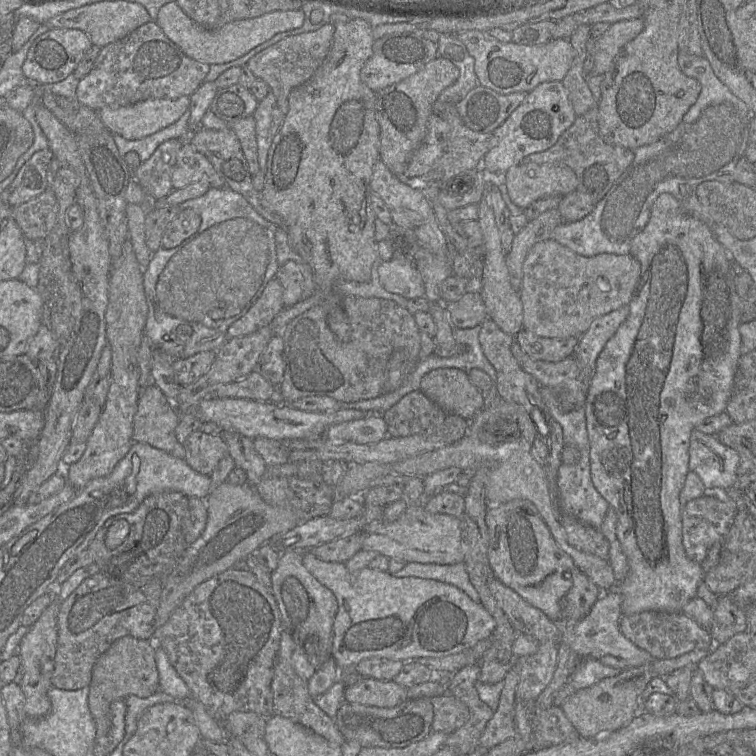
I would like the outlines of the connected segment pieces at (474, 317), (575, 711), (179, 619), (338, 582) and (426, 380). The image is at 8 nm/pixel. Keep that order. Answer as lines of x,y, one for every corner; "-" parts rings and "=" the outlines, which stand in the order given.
465,292
458,300
445,304
450,323
454,328
473,328
480,326
488,318
481,294
=
713,649
693,650
672,659
653,660
639,667
622,671
615,677
576,691
567,698
561,708
581,737
596,738
627,726
635,717
638,697
654,677
665,677
680,668
694,668
=
230,568
200,584
172,612
167,622
155,631
154,637
151,640
154,641
156,647
162,647
162,649
167,653
170,662
186,682
192,696
200,701
207,710
218,719
218,721
225,721
225,718
235,711
250,711
261,715
267,722
269,718
275,715
271,683
274,674
275,660
280,648
281,634
283,631
284,627
281,621
280,610
272,589
263,585
252,572
=
311,552
301,553
307,570
325,587
330,589
338,602
333,624
332,659
340,671
354,667
368,658
385,658
413,662
419,658
439,658
463,651
470,651
479,641
490,637
496,622
479,602
474,602
459,588
440,581
416,577
397,578
389,572
365,568
352,575
344,563
327,562
=
459,369
429,372
422,378
419,391
446,412
467,421
483,408
483,393

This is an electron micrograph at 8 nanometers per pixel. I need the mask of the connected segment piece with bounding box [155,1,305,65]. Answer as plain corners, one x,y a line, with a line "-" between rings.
172,1
159,9
155,22
186,56
211,65
236,60
277,33
300,28
304,18
301,8
273,11
255,18
235,20
216,30
208,30
187,16
176,1

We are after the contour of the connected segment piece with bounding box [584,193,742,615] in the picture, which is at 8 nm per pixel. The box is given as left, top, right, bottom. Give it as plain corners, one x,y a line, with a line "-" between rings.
669,193
660,194
653,206
651,208
650,218
647,225
644,229
637,234
631,241
630,246
630,255
638,260
641,266
640,273
640,281
638,286
633,294
633,297
628,304
629,306
629,315
625,319
625,321
620,325
615,334
608,340
604,349
600,353
599,357
596,361
596,370
594,375
592,376
588,388
587,398
584,405
585,409
585,417
586,417
586,427
588,432
588,438
590,443
590,470
591,470
591,478
592,482
596,488
596,490
600,493
600,495
608,502
609,506
613,508
618,516
617,522
617,537
621,544
621,548
627,558
629,570
625,578
614,585
614,590
618,591
622,596
622,604
621,610
623,615
632,615
644,611
664,611
664,612
681,612
682,607
692,598
696,596
698,586
704,582
705,572
702,569
701,565
697,562
694,562
688,558
686,555
684,546
683,546
683,535
682,535
682,505
680,504
680,493
685,484
686,476
690,471
689,468
689,446
690,446
690,436
692,431
696,428
696,426
701,423
706,418
718,415
722,412
726,411
726,407
728,402
732,396
732,391
734,388
734,379
736,376
736,372
738,369
739,361
742,357
741,354
741,336
739,332
740,326
740,312
741,312
741,302
740,298
736,292
735,284
732,276
731,269
731,257
727,250
715,239
710,228
701,220
698,220
688,214
686,214
681,207
681,204
678,199
676,199
673,195

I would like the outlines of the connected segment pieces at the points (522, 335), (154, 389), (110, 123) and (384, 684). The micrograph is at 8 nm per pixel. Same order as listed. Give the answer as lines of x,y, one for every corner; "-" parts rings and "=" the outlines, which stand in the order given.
521,329
515,340
531,359
545,362
560,362
573,356
579,342
577,337
539,337
525,329
=
151,383
141,390
138,409
134,416
133,442
146,443
174,457
184,459
184,445
177,440
175,435
175,429
180,419
181,415
174,401
167,398
157,385
=
189,96
152,98
119,108
98,110
104,126
127,140
139,140
176,122
188,109
=
363,677
345,690
348,703
376,707
394,707
409,700
407,689
393,680

